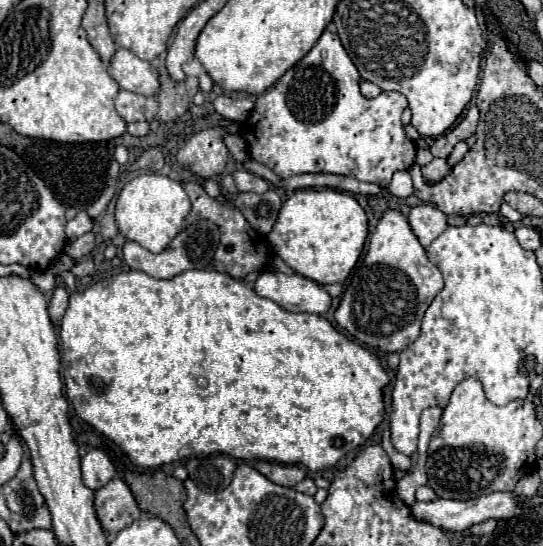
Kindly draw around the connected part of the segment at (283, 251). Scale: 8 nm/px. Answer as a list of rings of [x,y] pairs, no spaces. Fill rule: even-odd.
[[[300,189],[282,205],[268,241],[290,269],[326,285],[346,281],[364,249],[366,235],[368,219],[354,197],[336,189]]]

